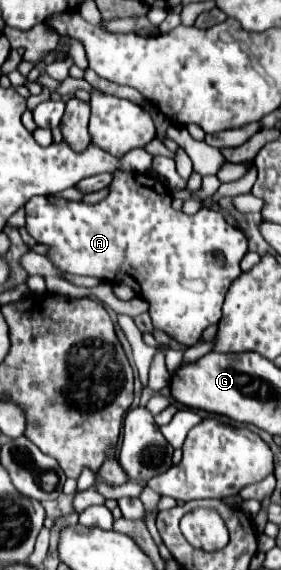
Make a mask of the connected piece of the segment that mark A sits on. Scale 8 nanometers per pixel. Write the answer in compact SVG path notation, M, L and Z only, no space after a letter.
M113 172L107 198L95 206L55 196L33 196L25 204L25 212L29 234L37 244L45 244L49 248L47 256L59 270L93 276L111 284L133 286L137 294L147 300L153 326L161 328L185 346L199 342L203 330L219 322L225 294L231 282L241 274L239 262L247 252L247 238L243 232L227 224L219 212L199 210L197 214L187 216L181 210L173 210L169 188L149 174Z

